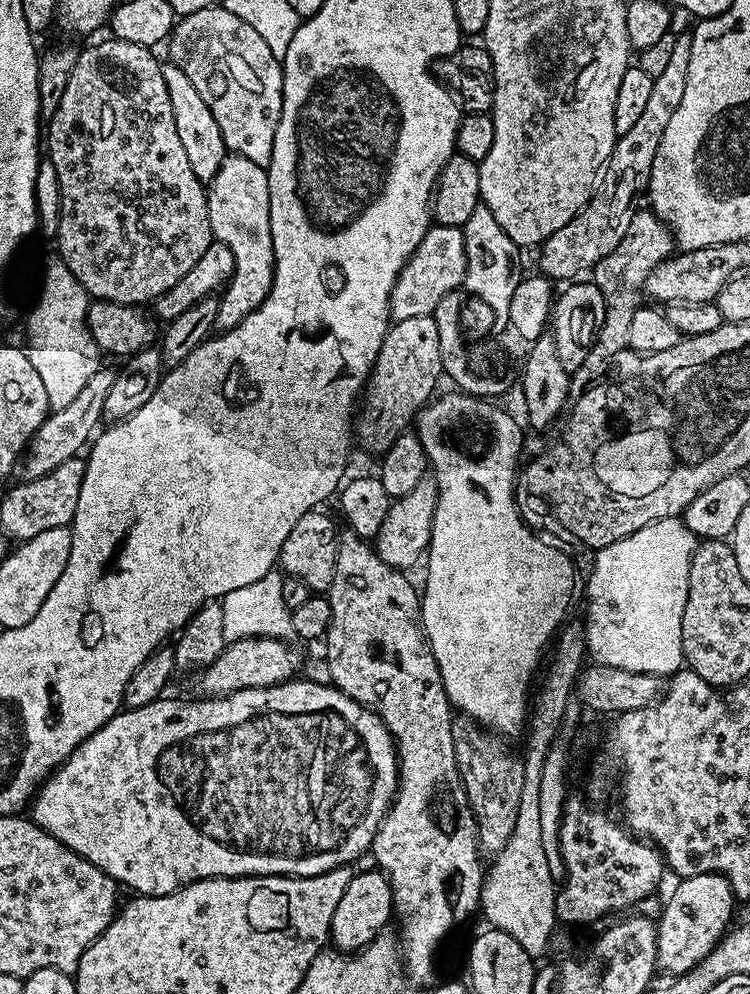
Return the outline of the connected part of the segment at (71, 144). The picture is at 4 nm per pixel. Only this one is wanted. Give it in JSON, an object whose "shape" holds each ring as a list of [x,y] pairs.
{"shape":[[[107,39],[93,48],[85,47],[81,51],[78,62],[70,74],[70,82],[66,82],[62,102],[58,102],[58,110],[54,110],[46,124],[46,156],[54,162],[54,170],[58,170],[58,186],[62,190],[62,210],[54,243],[60,251],[57,252],[59,259],[63,260],[66,266],[70,266],[70,274],[74,274],[78,282],[82,282],[92,300],[148,306],[162,294],[166,294],[170,286],[175,286],[214,243],[208,217],[208,193],[205,184],[194,174],[194,169],[186,158],[186,150],[178,138],[178,129],[174,127],[174,110],[170,107],[170,94],[166,90],[166,80],[162,78],[162,64],[161,61],[156,61],[157,53],[151,48],[134,46],[134,42]]]}

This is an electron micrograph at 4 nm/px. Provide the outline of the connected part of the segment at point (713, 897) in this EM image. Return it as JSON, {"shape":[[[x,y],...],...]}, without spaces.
{"shape":[[[713,872],[698,874],[683,877],[679,883],[669,894],[668,901],[663,901],[656,926],[656,967],[661,973],[669,972],[669,977],[672,978],[684,975],[695,964],[700,964],[702,958],[710,954],[710,950],[714,950],[714,946],[726,935],[728,919],[732,916],[732,904],[734,905],[732,887],[724,876]]]}

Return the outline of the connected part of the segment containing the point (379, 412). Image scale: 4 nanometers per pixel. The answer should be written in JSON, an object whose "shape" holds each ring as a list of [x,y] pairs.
{"shape":[[[420,315],[395,321],[384,336],[380,356],[373,368],[374,392],[365,391],[362,403],[354,416],[354,436],[368,452],[383,454],[388,451],[404,428],[417,419],[421,408],[435,395],[438,380],[443,377],[439,357],[438,330],[432,316]]]}

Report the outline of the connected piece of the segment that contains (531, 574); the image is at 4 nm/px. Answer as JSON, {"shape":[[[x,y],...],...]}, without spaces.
{"shape":[[[444,444],[438,450],[442,454],[430,465],[431,475],[436,475],[437,505],[426,551],[428,573],[419,593],[420,627],[434,654],[446,698],[453,709],[464,712],[460,714],[493,733],[516,732],[529,719],[528,687],[540,664],[540,655],[569,615],[568,603],[572,600],[576,572],[566,553],[551,548],[524,525],[512,497],[518,466],[497,460],[478,460],[472,464],[472,460],[463,458],[452,460],[452,451],[446,450]]]}

